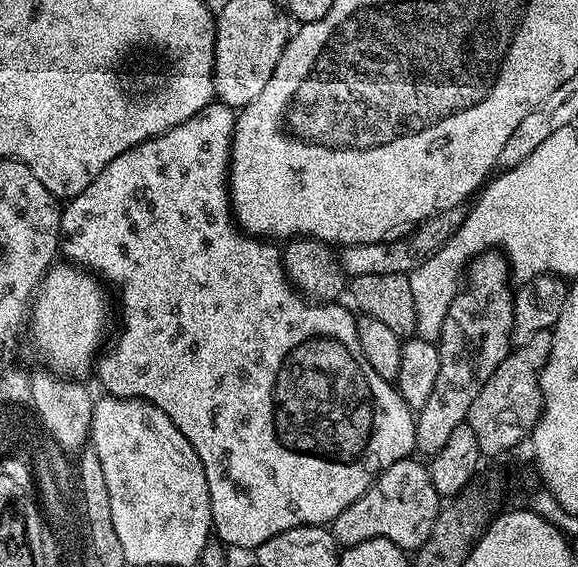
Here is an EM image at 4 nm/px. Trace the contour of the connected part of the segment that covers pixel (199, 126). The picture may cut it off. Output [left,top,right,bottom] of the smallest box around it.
[59,102,417,550]

